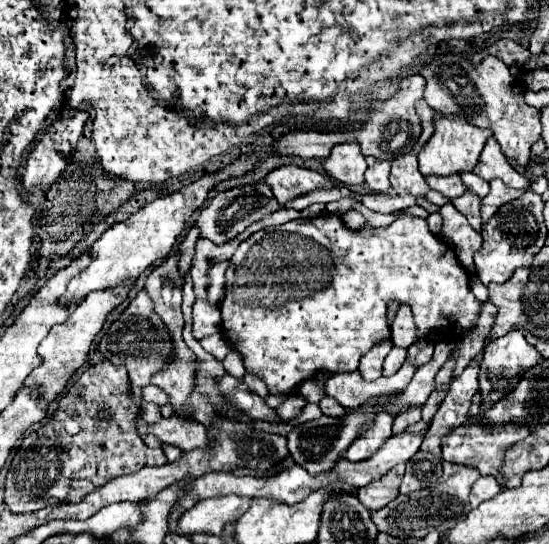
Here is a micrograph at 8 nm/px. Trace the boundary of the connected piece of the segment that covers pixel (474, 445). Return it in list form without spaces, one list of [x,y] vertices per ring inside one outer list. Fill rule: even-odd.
[[[465,421],[461,427],[449,431],[441,441],[441,457],[449,463],[461,463],[469,465],[481,471],[481,475],[493,475],[499,483],[501,481],[501,463],[503,463],[503,451],[509,449],[515,441],[527,437],[531,431],[529,427],[521,427],[519,423],[507,423],[505,427],[481,427],[481,423],[469,423]]]

